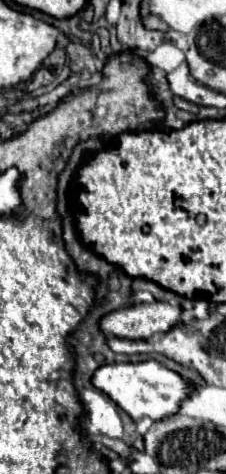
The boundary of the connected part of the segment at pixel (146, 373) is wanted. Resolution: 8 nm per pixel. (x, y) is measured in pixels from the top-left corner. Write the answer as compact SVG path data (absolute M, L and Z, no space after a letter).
M142 361L142 363L106 363L100 365L92 375L92 385L106 393L118 407L122 407L132 419L150 417L154 421L170 417L178 411L180 401L186 397L188 387L186 381L160 365L158 361Z

